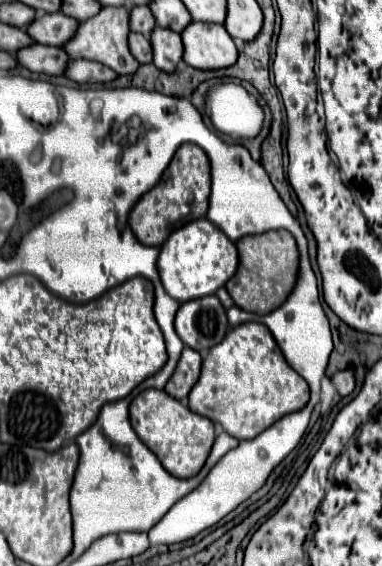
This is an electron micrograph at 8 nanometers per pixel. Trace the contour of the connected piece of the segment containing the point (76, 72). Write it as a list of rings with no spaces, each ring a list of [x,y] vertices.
[[[83,59],[71,61],[65,75],[75,83],[109,83],[109,81],[119,77],[113,69],[105,67],[103,63],[83,61]]]

